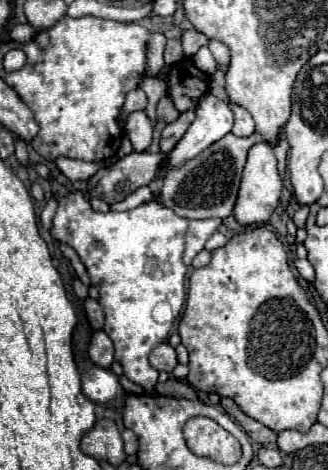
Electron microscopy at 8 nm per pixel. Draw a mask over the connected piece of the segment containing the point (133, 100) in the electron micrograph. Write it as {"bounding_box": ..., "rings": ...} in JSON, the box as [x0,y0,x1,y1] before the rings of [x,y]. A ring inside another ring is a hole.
{"bounding_box":[122,88,146,124],"rings":[[[134,88],[132,92],[128,92],[128,96],[126,96],[126,104],[124,104],[124,112],[122,112],[122,124],[124,124],[124,120],[126,120],[126,116],[130,114],[130,112],[134,112],[134,110],[144,110],[146,108],[146,94],[144,94],[144,90],[142,88]]]}

